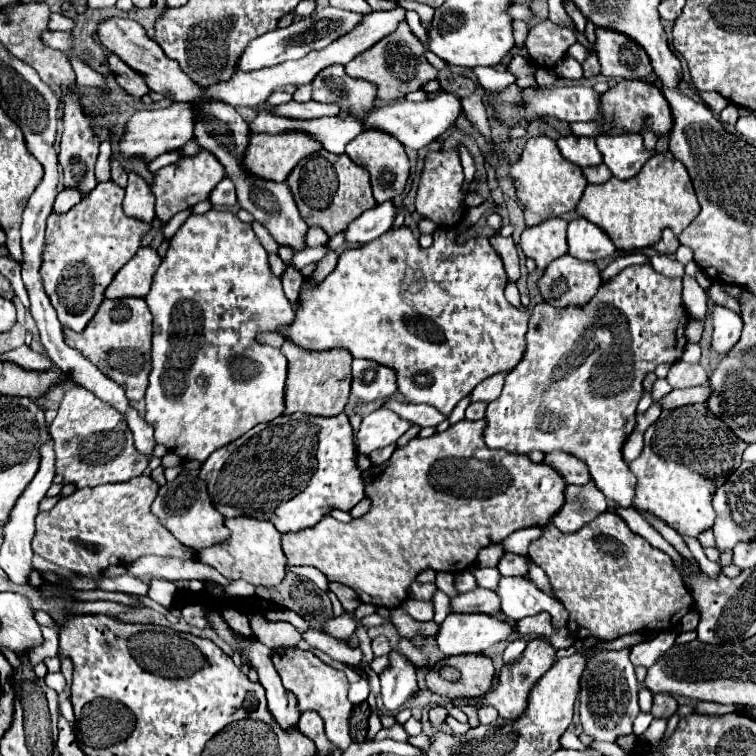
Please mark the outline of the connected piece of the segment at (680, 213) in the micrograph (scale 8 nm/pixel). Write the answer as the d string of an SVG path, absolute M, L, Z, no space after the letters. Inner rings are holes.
M665 152L655 154L643 170L627 182L611 178L599 186L589 184L575 212L595 226L601 226L617 250L639 250L655 244L665 228L681 234L683 228L699 214L699 202L685 166Z

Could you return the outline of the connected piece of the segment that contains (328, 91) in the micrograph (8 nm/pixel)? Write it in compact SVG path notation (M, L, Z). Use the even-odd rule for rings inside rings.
M343 66L325 68L311 82L313 100L325 104L339 104L351 116L365 116L373 108L377 88L367 80L349 78Z

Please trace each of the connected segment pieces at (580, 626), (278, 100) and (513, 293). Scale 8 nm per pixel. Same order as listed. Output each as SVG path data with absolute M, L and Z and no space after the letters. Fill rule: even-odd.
M603 512L573 534L565 534L549 524L543 534L531 542L529 550L531 560L549 576L553 596L569 612L567 628L573 640L583 640L589 636L599 640L615 640L631 632L663 632L677 626L693 608L693 596L685 588L673 560L665 552L653 548L645 538L631 532L615 512Z
M273 92L270 95L270 97L267 99L266 102L259 105L254 110L256 112L261 111L261 110L265 110L270 106L276 106L276 105L284 104L284 103L291 101L292 99L293 99L292 95L288 94L286 92Z
M509 282L509 284L507 284L507 288L505 288L505 296L507 296L509 304L517 306L519 310L527 310L527 308L521 304L521 296L519 296L519 290L517 290L515 282Z

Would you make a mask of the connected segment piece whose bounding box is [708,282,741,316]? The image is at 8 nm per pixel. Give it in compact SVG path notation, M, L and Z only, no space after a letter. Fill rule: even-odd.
M719 282L712 283L708 290L708 295L715 304L728 308L734 312L739 312L739 316L741 316L739 303L723 290L723 285L719 284Z

